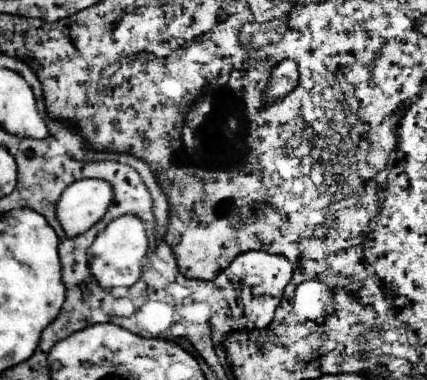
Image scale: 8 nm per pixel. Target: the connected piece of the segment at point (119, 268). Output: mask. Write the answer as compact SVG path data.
M122 215L122 217L116 217L114 221L110 221L98 233L92 247L88 249L88 259L90 259L88 263L90 263L92 275L104 289L130 287L142 275L146 253L148 253L148 235L146 235L144 221L136 215Z

